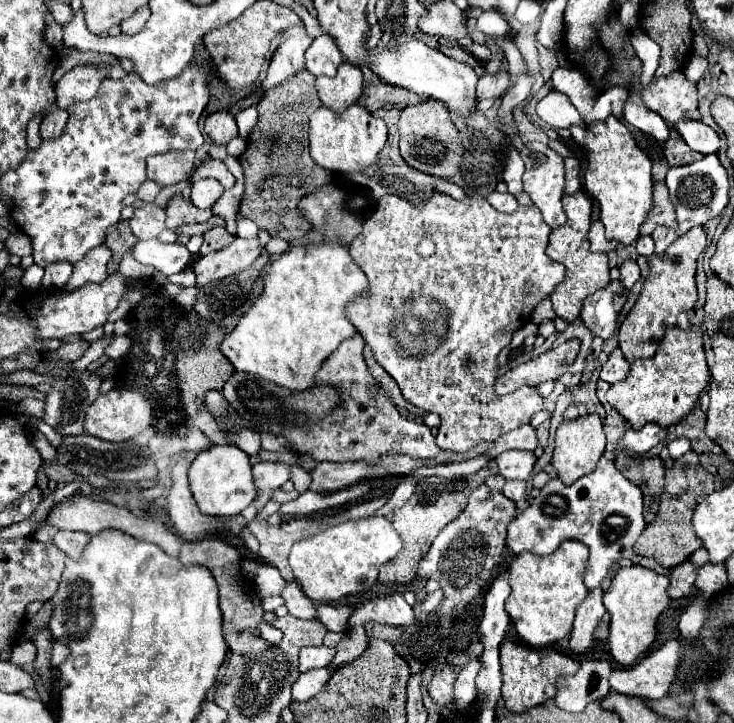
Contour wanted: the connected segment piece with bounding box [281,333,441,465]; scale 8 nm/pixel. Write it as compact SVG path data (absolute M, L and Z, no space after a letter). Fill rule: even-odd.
M355 333L345 339L319 367L315 385L333 385L339 391L341 401L333 407L327 419L303 427L283 427L283 437L291 443L299 455L311 455L315 461L363 461L367 465L377 463L385 455L409 455L415 459L433 459L441 451L425 423L411 421L397 411L397 405L389 391L369 373L363 359L363 337Z

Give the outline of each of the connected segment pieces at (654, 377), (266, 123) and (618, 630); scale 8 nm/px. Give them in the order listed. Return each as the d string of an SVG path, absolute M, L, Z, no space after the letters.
M667 327L655 355L651 359L635 359L629 375L611 385L607 391L607 401L631 423L633 429L641 429L645 423L671 427L693 409L693 405L699 401L697 395L709 385L709 379L711 373L705 361L701 327Z
M307 69L267 89L257 105L257 125L247 139L245 153L239 157L245 175L245 195L239 215L249 217L257 227L285 241L301 239L311 229L311 223L299 209L299 201L329 181L329 173L309 159L309 143L305 143L311 105L315 111L321 107L321 101L317 97L315 77Z
M641 565L621 567L611 579L611 585L603 597L603 603L611 615L609 639L607 639L609 649L613 659L619 665L623 667L633 665L655 641L657 617L669 607L669 595L665 591L667 585L669 585L669 579L665 575L659 575Z

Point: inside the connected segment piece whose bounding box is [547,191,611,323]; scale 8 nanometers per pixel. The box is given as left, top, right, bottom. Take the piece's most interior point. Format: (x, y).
(586, 272)

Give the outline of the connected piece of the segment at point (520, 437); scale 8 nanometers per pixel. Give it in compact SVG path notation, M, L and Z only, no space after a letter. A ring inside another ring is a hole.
M525 425L525 427L519 427L515 431L509 431L509 433L501 435L497 441L493 441L491 449L487 449L485 455L489 459L495 459L497 455L501 455L507 449L527 449L527 451L533 451L535 447L537 447L535 429L531 425Z

